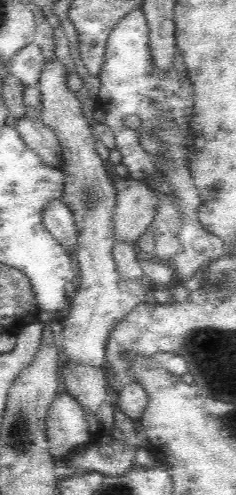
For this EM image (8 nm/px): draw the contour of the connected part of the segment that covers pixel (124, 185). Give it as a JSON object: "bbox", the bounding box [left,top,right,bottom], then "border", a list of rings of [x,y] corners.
{"bbox":[113,176,161,244],"border":[[[114,176],[114,185],[117,199],[113,217],[115,241],[136,244],[143,232],[152,226],[161,192],[129,176]]]}

